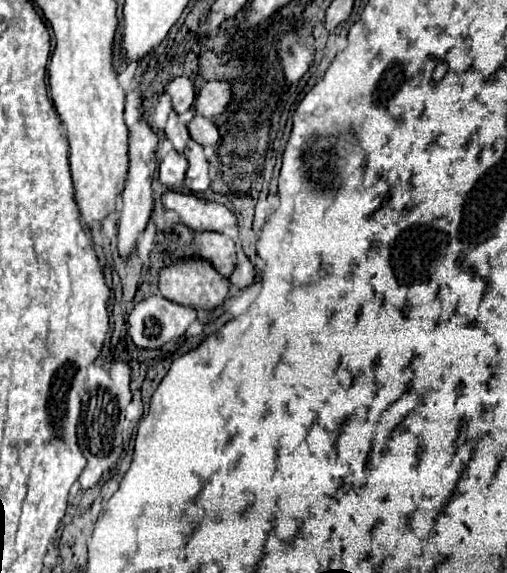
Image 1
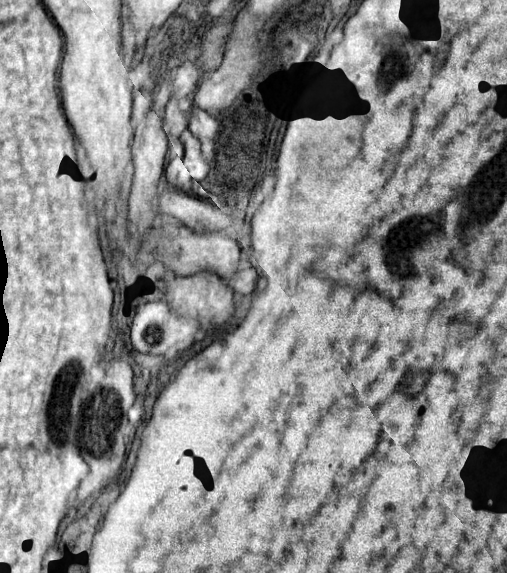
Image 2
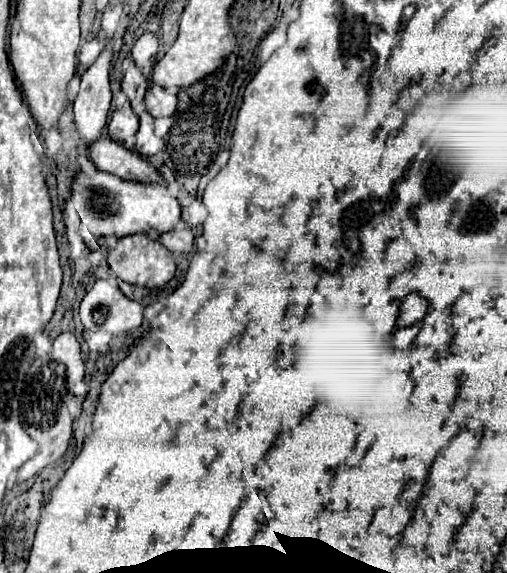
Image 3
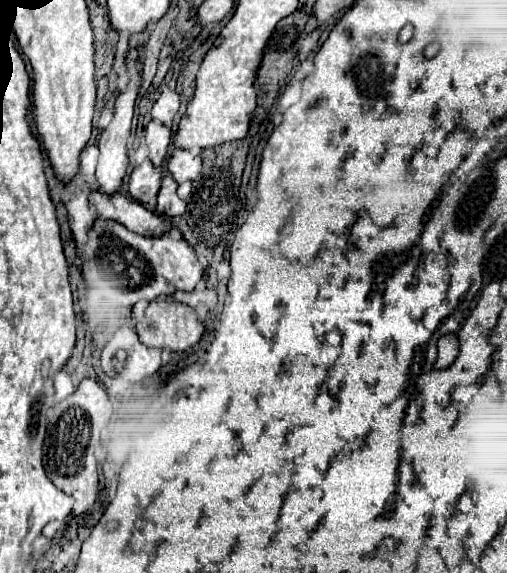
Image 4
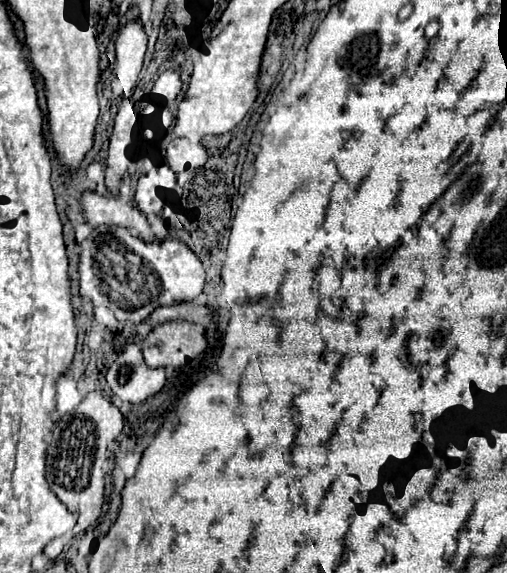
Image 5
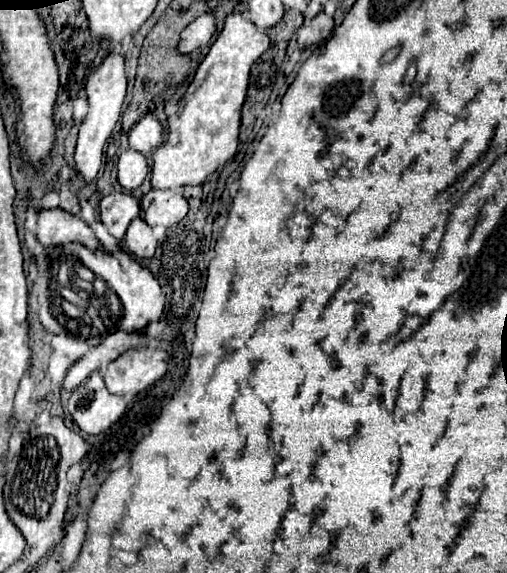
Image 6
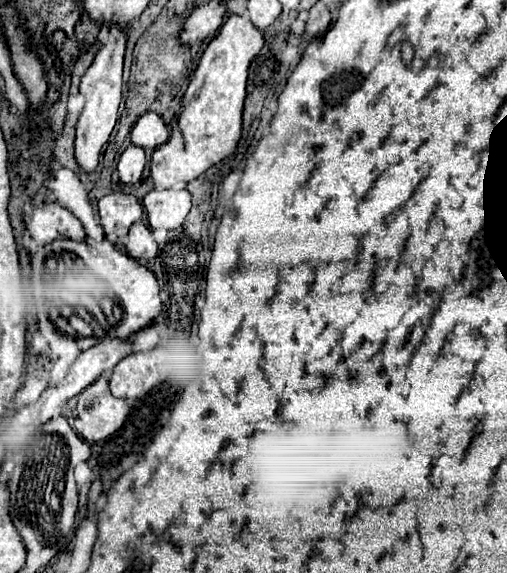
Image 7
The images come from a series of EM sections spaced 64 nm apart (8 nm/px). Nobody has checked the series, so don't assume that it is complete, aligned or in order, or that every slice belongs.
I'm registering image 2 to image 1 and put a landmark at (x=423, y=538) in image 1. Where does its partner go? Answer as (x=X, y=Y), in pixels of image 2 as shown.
(x=423, y=548)

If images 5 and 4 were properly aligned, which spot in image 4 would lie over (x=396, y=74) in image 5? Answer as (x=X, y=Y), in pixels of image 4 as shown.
(x=402, y=87)

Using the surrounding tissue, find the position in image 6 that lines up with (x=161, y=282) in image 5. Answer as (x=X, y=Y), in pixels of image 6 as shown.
(x=122, y=307)

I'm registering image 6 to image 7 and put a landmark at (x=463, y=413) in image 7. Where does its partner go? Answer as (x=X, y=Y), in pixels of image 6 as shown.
(x=459, y=421)

